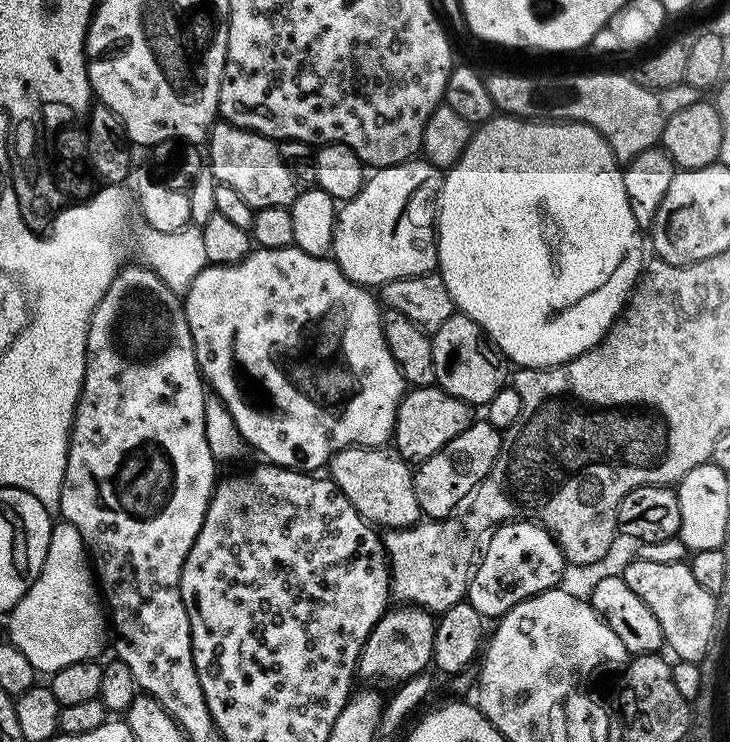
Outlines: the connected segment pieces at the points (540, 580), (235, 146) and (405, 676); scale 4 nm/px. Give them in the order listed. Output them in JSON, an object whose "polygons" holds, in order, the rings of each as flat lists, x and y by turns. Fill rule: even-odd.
{"polygons":[[[510,520,495,525,491,532,492,537,489,538,488,545,486,540,472,569,466,603,474,606,474,610,478,610,478,614,486,618,499,618,514,606,518,606,518,602,529,600,532,596,557,587,563,576,566,561,556,539,535,520]],[[217,122,208,133,207,148,206,164,212,168,216,183,230,186,230,190,235,190,242,202,249,204,253,210,266,206,287,208,296,200,298,185,286,162,282,162,277,141,257,132,247,132,233,124]],[[392,606,383,618,370,630,370,638,362,646,358,665,358,676,364,680,396,680,403,682,426,670,432,664,434,630,436,620,433,613,415,606]]]}

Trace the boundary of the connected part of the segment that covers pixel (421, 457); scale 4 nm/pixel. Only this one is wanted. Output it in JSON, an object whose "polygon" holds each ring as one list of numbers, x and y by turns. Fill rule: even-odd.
{"polygon":[[438,387,412,388,401,400,400,410,396,413,395,451,409,465,420,465,426,458,438,454,438,450,446,446,446,442,458,438,458,434,462,434,462,430,466,430,466,426,472,424,472,412,473,405,446,395]]}

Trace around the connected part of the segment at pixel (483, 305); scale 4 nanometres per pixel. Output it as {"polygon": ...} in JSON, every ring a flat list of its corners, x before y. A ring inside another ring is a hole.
{"polygon":[[496,114,473,131,472,139,464,153,455,165,443,173,444,185,440,188,436,213,436,262,438,274,444,280,453,305,470,318,474,318,474,322,478,322,478,326,484,329,484,335,513,365,521,368,552,368,590,351,616,323,645,267,646,240,645,237,644,240,640,237,643,236,642,229,638,222,634,222,634,213,626,196,623,169,618,167,618,161,603,136,598,135,588,124,536,123,540,122,519,116]]}

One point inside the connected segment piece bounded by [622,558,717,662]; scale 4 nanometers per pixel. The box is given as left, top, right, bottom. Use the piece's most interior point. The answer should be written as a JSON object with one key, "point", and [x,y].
{"point":[686,611]}

